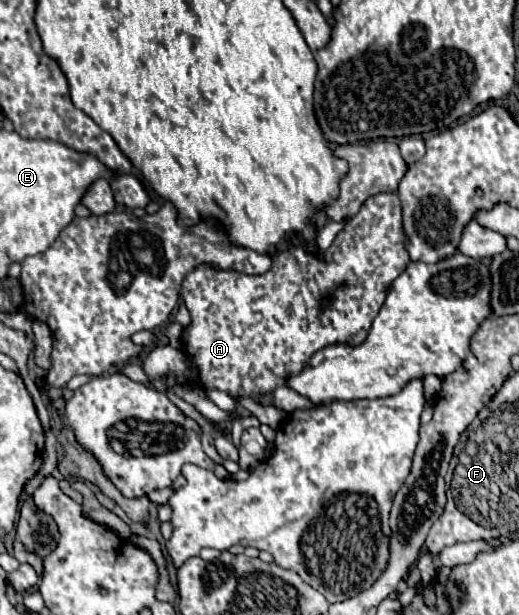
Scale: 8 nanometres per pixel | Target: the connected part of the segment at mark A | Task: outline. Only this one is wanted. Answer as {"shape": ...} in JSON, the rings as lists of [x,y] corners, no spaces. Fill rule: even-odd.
{"shape":[[[379,193],[367,199],[359,213],[337,233],[323,259],[307,253],[303,245],[291,245],[287,251],[275,255],[273,267],[263,275],[219,271],[211,265],[199,265],[189,271],[181,283],[181,297],[189,309],[191,323],[183,329],[181,349],[197,373],[191,383],[201,385],[203,391],[225,391],[233,399],[265,395],[285,385],[287,375],[303,371],[319,349],[335,343],[351,343],[351,347],[363,343],[373,317],[387,297],[387,287],[391,287],[411,261],[403,241],[401,201],[395,193]],[[323,299],[331,299],[331,303],[321,307]]]}

